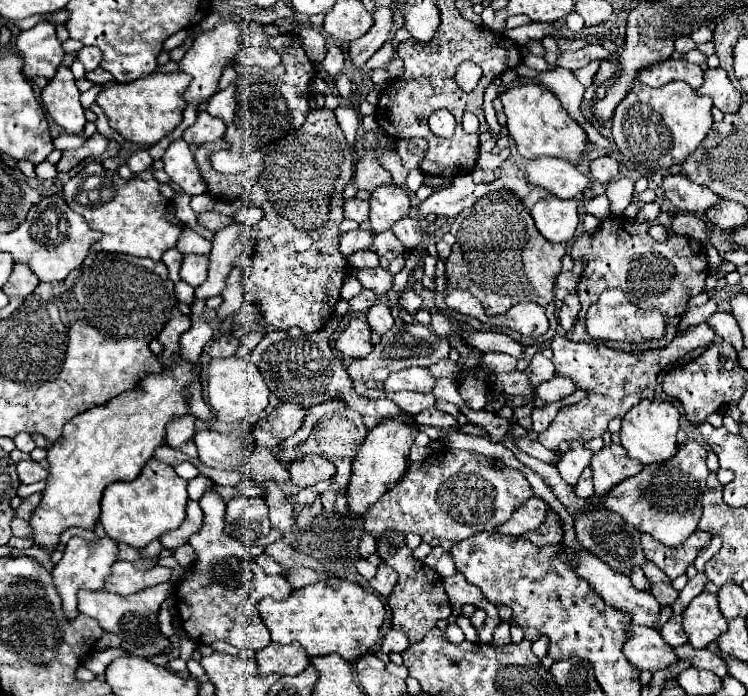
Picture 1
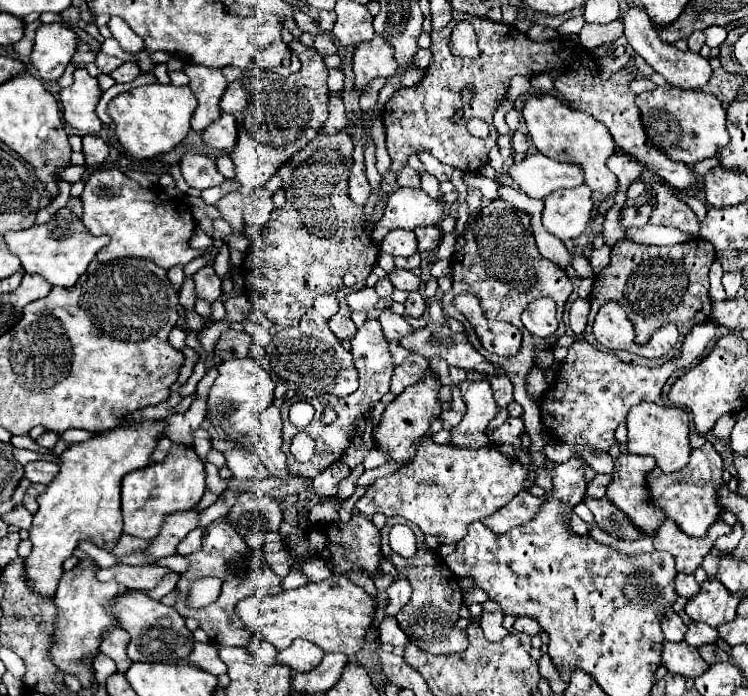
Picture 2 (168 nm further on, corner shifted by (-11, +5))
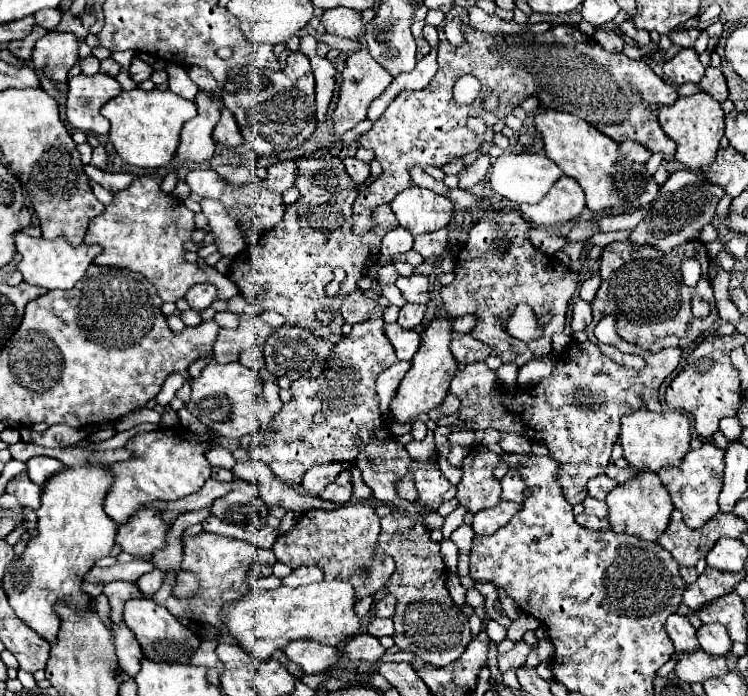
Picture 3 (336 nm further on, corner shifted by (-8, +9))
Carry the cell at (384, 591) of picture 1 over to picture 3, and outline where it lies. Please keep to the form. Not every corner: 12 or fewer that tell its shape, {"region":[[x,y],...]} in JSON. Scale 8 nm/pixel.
{"region":[[386,595],[376,603],[376,617],[392,617],[396,599]]}

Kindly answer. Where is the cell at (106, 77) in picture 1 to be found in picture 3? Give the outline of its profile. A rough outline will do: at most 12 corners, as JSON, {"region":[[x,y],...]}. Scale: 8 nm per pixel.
{"region":[[138,57],[132,59],[130,75],[136,83],[150,79],[152,69]]}

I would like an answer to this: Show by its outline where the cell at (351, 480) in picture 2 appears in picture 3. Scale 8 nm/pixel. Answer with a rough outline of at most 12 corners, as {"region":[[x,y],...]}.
{"region":[[352,469],[354,501],[372,499],[372,491],[362,483],[360,471]]}

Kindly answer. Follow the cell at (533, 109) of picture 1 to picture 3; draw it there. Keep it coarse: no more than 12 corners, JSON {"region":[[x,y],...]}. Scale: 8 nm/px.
{"region":[[542,111],[546,155],[586,207],[648,207],[660,185],[620,167],[620,143],[584,119]]}

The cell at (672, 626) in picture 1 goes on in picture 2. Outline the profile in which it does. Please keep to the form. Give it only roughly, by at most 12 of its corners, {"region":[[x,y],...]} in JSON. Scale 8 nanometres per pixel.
{"region":[[689,623],[685,643],[715,643],[719,633],[705,623]]}

